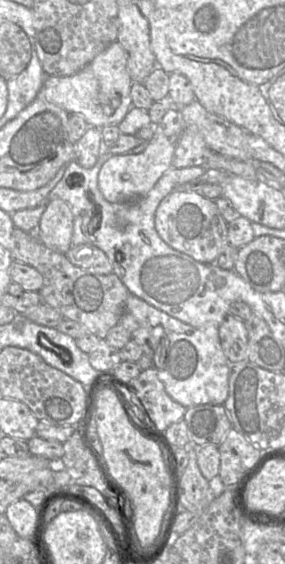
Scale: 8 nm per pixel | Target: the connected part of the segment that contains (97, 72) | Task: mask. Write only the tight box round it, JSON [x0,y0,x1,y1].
[42,41,132,129]

